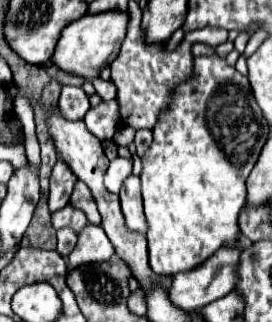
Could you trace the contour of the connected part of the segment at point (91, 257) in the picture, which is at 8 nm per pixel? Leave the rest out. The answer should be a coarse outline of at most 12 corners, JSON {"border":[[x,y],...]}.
{"border":[[86,225],[68,267],[108,261],[114,247],[100,225]]}

